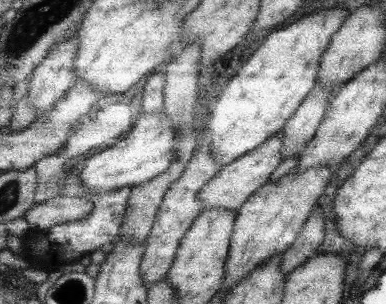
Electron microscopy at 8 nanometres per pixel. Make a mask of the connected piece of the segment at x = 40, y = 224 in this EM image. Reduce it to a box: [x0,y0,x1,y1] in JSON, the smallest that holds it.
[25,196,95,231]

